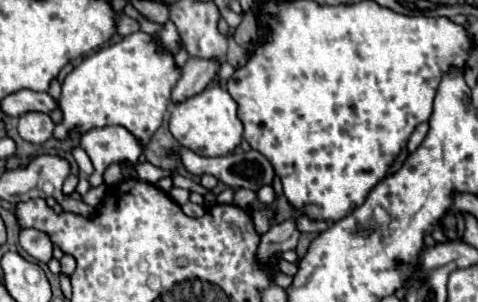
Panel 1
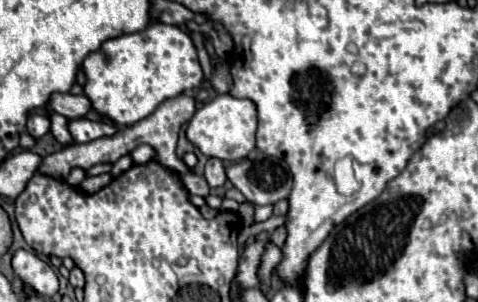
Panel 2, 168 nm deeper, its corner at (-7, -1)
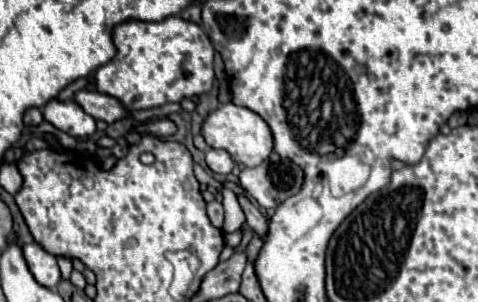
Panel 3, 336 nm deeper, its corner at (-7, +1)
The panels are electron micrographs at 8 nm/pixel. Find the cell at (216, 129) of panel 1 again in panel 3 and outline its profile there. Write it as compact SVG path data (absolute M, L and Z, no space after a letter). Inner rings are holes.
M233 102L221 104L215 110L211 110L205 116L203 124L201 124L201 134L203 134L205 142L207 142L207 146L227 150L231 154L231 158L237 164L243 164L243 166L257 166L257 164L261 164L273 150L271 130L265 124L265 120L259 114L251 112L249 108L237 106Z

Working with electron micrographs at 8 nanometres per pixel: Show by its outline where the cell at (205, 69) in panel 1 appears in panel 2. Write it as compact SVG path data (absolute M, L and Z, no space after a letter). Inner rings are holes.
M181 94L181 96L175 96L167 102L163 102L161 106L157 106L157 110L139 120L137 124L133 126L123 126L119 128L113 136L103 136L103 138L97 138L93 142L87 142L87 144L73 144L73 146L67 146L63 148L61 152L57 154L51 154L47 158L43 158L41 166L37 168L37 172L41 174L47 174L47 176L55 176L55 178L67 178L67 174L71 172L73 166L79 166L83 170L91 168L93 164L99 164L99 162L117 162L121 156L133 152L139 144L149 144L155 152L157 152L157 158L161 164L165 164L167 168L173 168L177 172L193 172L181 158L177 158L175 154L175 146L177 146L177 136L179 136L179 130L181 126L191 120L195 112L195 100L189 96L189 94Z

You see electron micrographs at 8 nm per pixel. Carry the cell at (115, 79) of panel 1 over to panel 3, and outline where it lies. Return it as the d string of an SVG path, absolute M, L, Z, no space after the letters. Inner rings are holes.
M169 16L161 22L125 22L113 28L117 54L95 70L95 86L101 94L117 98L125 110L149 110L169 102L181 102L213 86L213 46L207 34L189 20Z

